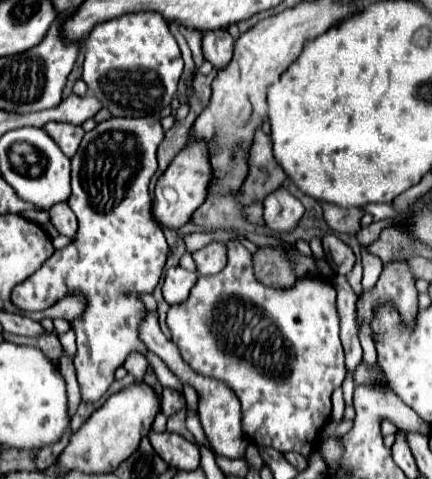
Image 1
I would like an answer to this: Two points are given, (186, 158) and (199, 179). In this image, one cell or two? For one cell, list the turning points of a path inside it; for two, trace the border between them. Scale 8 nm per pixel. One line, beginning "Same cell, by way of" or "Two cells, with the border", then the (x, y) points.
Same cell, by way of (194, 178)

